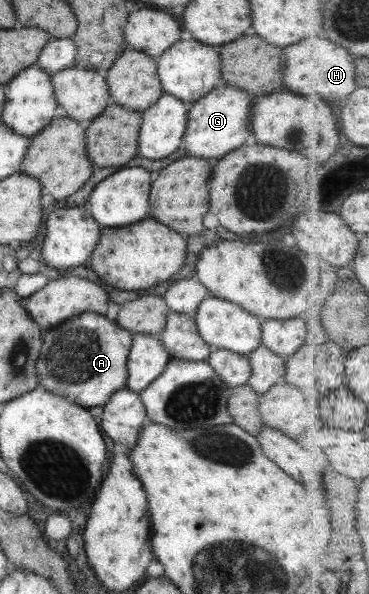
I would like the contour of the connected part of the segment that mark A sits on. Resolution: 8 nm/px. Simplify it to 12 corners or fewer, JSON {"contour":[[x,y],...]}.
{"contour":[[97,313],[43,334],[39,384],[77,406],[125,388],[132,334]]}

